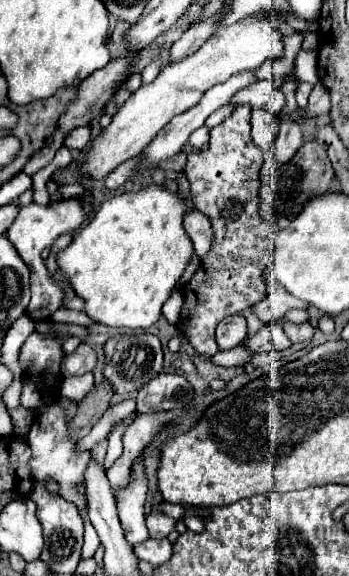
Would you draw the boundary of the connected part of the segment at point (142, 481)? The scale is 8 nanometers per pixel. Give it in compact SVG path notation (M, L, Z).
M136 457L132 463L132 469L130 469L128 485L116 493L120 525L122 525L124 535L130 545L136 545L136 543L142 543L148 539L148 529L144 523L146 493L148 493L148 479L144 473L142 459Z

